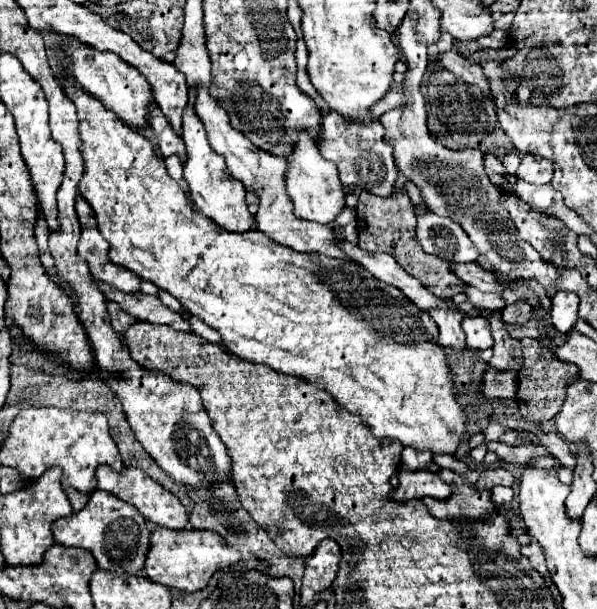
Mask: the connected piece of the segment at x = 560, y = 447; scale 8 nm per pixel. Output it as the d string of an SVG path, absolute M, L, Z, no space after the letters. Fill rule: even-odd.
M539 433L537 435L529 435L531 442L538 445L545 445L553 457L557 457L567 469L573 469L575 467L575 457L571 455L569 451L569 445L557 435L557 433Z

